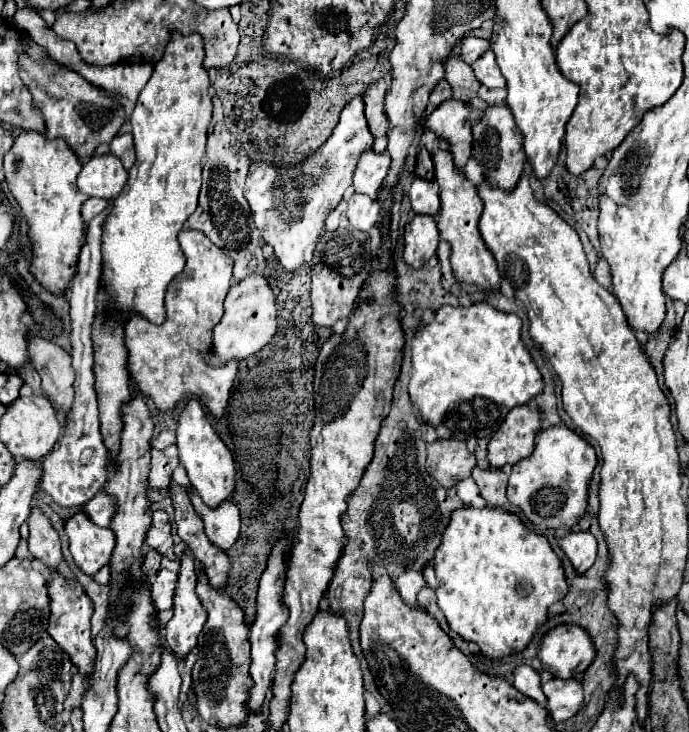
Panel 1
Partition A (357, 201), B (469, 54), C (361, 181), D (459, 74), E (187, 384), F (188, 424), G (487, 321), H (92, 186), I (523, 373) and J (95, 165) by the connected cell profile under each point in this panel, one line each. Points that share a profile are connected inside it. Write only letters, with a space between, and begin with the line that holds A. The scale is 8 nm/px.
A
B
C
D
E
F
G I
H J

